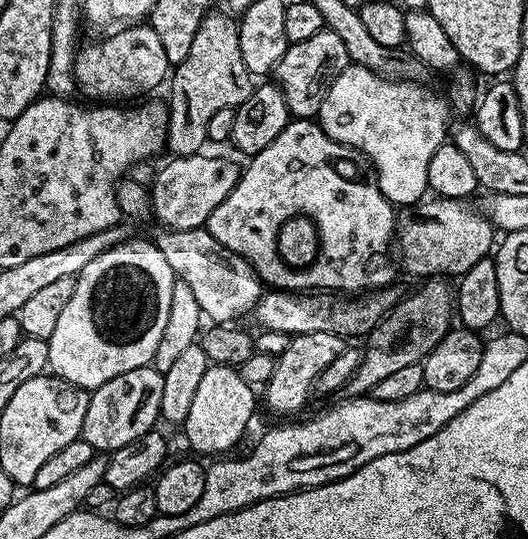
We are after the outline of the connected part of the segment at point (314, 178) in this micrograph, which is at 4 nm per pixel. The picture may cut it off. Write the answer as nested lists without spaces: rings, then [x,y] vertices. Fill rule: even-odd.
[[[293,118],[279,132],[275,140],[263,151],[250,157],[247,164],[249,167],[246,165],[242,169],[241,177],[238,178],[233,191],[227,196],[227,200],[223,200],[223,204],[219,204],[215,212],[211,212],[207,229],[211,236],[215,236],[215,240],[219,240],[219,244],[223,244],[223,248],[246,258],[266,287],[298,292],[344,292],[349,296],[357,296],[362,292],[372,292],[394,285],[393,262],[395,266],[395,258],[394,255],[393,258],[389,255],[389,245],[391,247],[394,245],[395,231],[398,229],[399,222],[396,217],[393,219],[395,207],[383,196],[377,183],[377,171],[369,163],[369,157],[366,154],[362,154],[353,146],[344,146],[331,140],[331,136],[327,136],[325,129],[316,121],[307,118]]]

